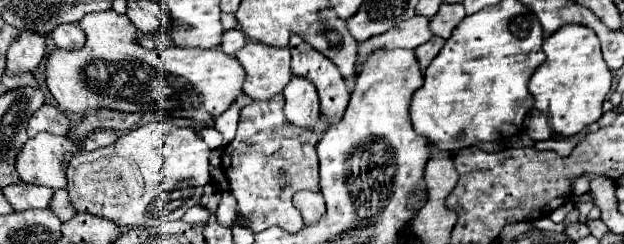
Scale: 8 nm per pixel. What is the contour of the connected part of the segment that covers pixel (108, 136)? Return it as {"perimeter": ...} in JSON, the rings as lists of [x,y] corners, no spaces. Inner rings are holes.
{"perimeter":[[[95,129],[87,135],[87,139],[83,141],[83,149],[85,151],[95,151],[99,147],[109,147],[117,141],[117,133],[115,131],[107,131],[107,129]]]}

